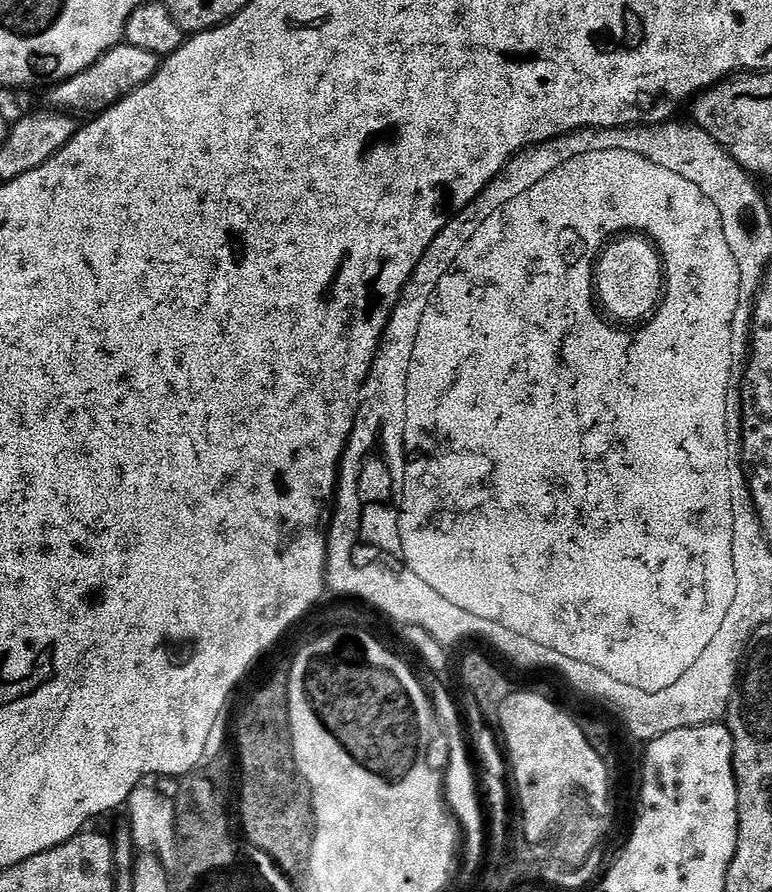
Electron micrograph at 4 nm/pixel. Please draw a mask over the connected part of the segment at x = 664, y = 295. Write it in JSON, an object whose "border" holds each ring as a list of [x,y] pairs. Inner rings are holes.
{"border":[[[617,228],[600,236],[600,244],[588,256],[588,304],[592,304],[592,324],[616,328],[624,336],[644,332],[644,326],[652,328],[656,324],[656,316],[668,304],[668,287],[662,283],[660,253],[650,250],[647,236],[622,234]]]}

